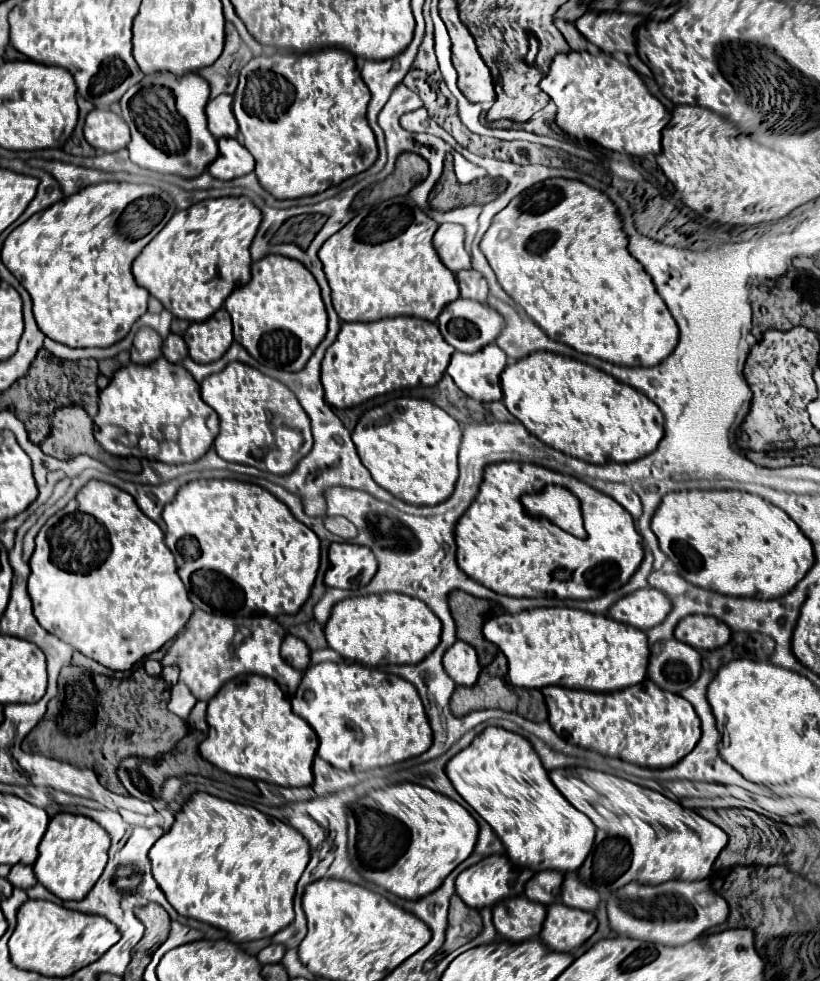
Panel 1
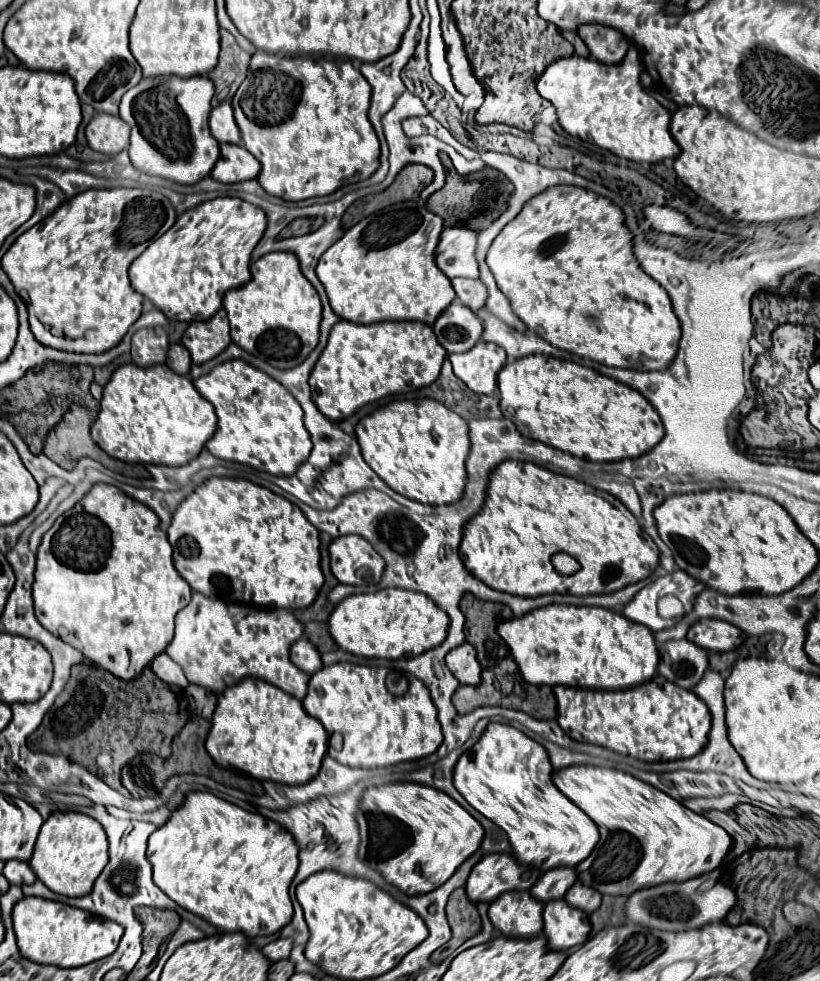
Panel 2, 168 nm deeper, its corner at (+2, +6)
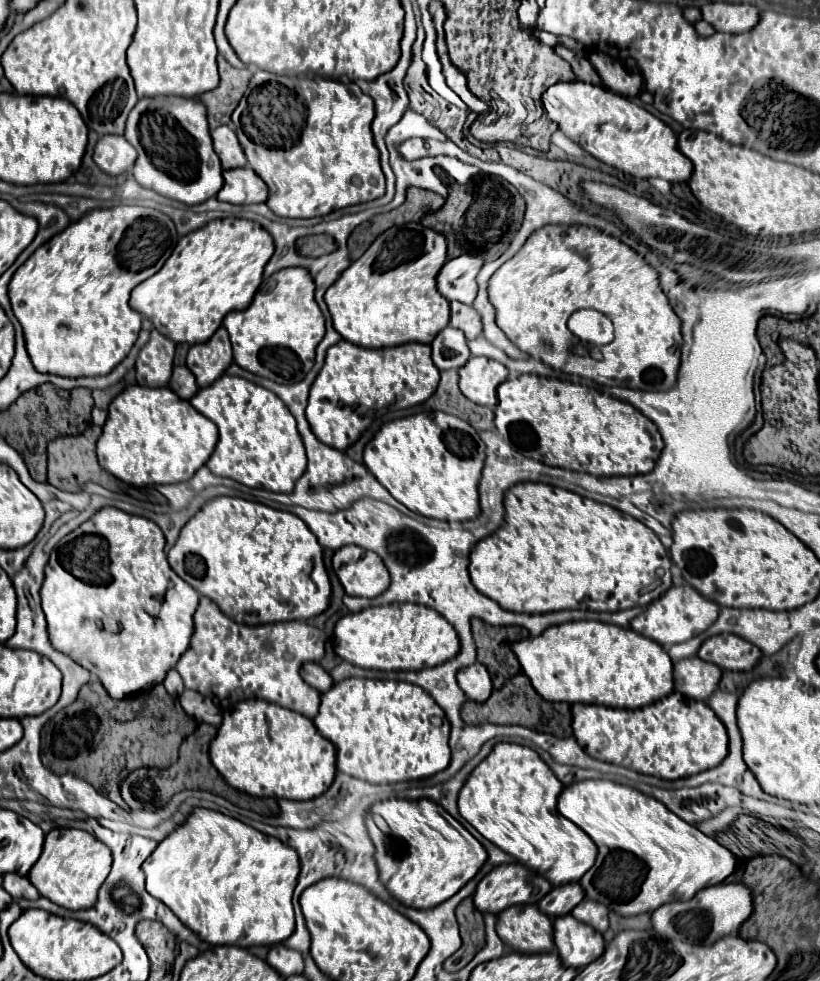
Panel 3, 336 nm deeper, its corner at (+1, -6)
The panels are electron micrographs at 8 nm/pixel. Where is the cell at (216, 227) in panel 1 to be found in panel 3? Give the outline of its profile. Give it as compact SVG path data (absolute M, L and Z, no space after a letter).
M216 219L208 225L184 235L174 247L166 267L140 283L130 297L130 307L140 315L148 317L164 337L172 339L174 343L206 343L214 331L222 325L222 319L230 311L242 311L250 305L254 293L262 283L262 273L266 263L274 253L274 241L266 229L258 223L250 223L248 219Z

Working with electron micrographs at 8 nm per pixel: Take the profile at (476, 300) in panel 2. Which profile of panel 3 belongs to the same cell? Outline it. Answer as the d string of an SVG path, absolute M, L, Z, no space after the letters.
M458 301L450 303L450 327L460 329L468 341L476 339L482 331L482 323L480 323L474 307L466 307Z

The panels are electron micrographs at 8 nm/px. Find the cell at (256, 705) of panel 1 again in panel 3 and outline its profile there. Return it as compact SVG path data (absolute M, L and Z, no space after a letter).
M262 699L240 701L224 713L210 759L230 787L252 797L308 801L322 795L336 777L336 747L318 733L312 719Z

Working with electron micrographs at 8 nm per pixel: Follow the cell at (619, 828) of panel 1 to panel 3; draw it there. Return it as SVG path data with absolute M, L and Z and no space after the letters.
M600 779L600 781L578 781L568 785L558 797L558 811L566 819L576 823L584 833L588 833L592 841L598 845L596 863L580 879L586 897L604 903L610 911L616 911L624 917L652 913L664 903L688 901L700 889L722 883L736 869L736 857L720 843L716 843L712 837L706 837L694 825L678 819L678 815L674 815L654 797L648 797L632 787L614 781Z

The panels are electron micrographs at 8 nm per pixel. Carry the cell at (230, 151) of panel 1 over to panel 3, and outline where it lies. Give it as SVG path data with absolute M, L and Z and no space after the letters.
M248 167L224 171L224 187L218 193L218 199L226 203L234 203L234 205L266 203L268 187Z

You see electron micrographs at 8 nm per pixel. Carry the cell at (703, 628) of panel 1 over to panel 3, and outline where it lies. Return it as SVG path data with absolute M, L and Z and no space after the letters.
M722 633L704 641L698 657L726 671L750 671L758 665L762 651L758 651L756 645L738 635Z

